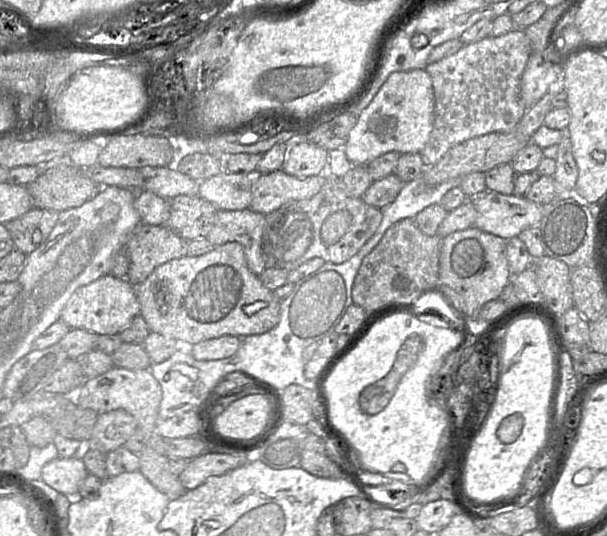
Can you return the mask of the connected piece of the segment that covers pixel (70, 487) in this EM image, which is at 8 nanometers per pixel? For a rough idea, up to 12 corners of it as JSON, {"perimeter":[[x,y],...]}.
{"perimeter":[[57,457],[41,479],[75,497],[88,474],[80,457]]}

